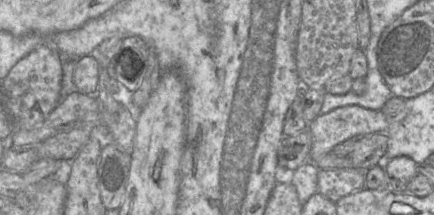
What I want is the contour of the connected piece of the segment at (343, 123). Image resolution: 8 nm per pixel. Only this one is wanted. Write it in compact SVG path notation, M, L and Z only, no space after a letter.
M358 105L338 107L326 114L320 114L308 124L312 136L309 161L331 153L333 148L350 138L386 132L387 117L381 110L370 110Z

